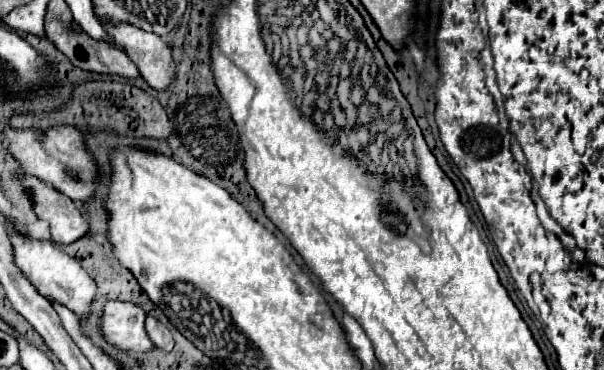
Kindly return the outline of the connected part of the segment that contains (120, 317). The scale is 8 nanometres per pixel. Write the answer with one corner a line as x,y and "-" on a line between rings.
109,300
99,320
99,332
109,346
127,352
147,352
151,348
151,340
147,332
143,334
145,316
147,314
131,302

